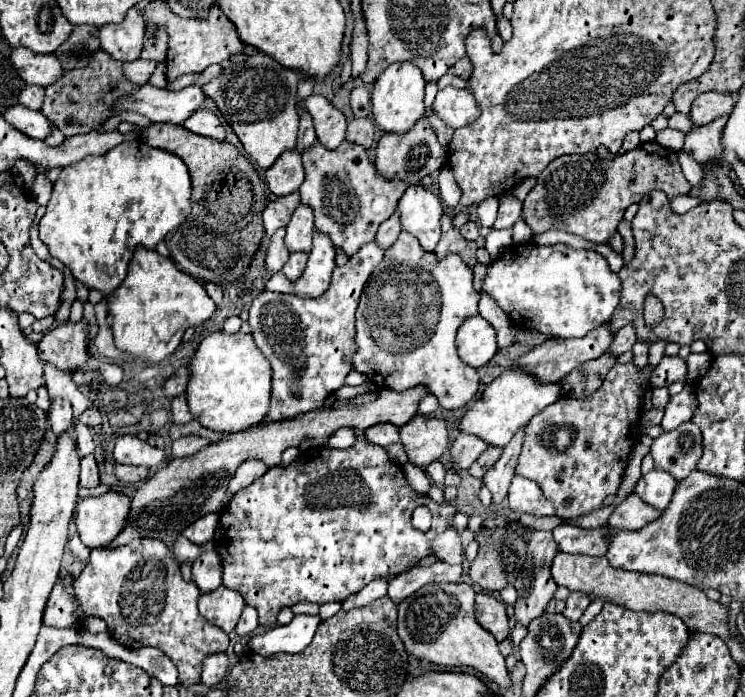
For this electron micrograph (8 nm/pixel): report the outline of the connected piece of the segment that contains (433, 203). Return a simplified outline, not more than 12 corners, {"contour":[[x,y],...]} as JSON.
{"contour":[[422,184],[398,200],[404,232],[432,252],[442,200]]}

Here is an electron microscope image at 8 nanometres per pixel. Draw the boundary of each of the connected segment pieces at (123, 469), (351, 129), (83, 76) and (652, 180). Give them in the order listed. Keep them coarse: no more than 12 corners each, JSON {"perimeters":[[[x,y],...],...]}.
{"perimeters":[[[116,464],[120,482],[138,482],[148,476],[146,466]],[[354,118],[346,140],[370,148],[374,124],[370,118]],[[98,50],[44,88],[42,112],[64,136],[108,118],[138,86]],[[658,142],[560,156],[528,192],[534,234],[608,244],[646,192],[692,186]]]}

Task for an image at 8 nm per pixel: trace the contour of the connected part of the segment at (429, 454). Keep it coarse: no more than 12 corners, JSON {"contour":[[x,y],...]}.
{"contour":[[414,416],[400,428],[410,462],[426,468],[448,448],[446,424]]}

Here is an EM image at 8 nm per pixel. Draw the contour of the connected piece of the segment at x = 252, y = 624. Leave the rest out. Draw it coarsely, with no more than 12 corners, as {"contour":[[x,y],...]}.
{"contour":[[246,606],[236,634],[246,636],[258,626],[258,612]]}

